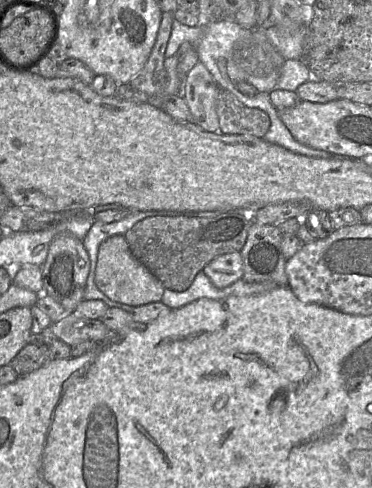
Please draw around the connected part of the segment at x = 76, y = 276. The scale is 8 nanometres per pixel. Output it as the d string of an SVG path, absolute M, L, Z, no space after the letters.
M73 235L56 237L49 246L46 261L41 266L43 294L59 303L66 314L73 314L77 306L85 300L84 291L90 273L90 259L81 240Z

